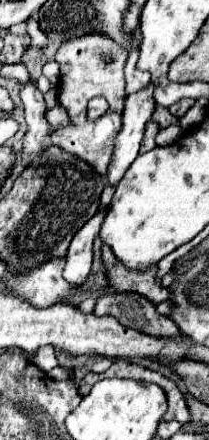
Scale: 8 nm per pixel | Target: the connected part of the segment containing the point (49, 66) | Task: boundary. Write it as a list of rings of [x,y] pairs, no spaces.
[[[49,61],[49,63],[45,63],[45,67],[43,67],[43,75],[49,79],[51,83],[51,91],[55,91],[59,83],[59,64],[57,61]]]

